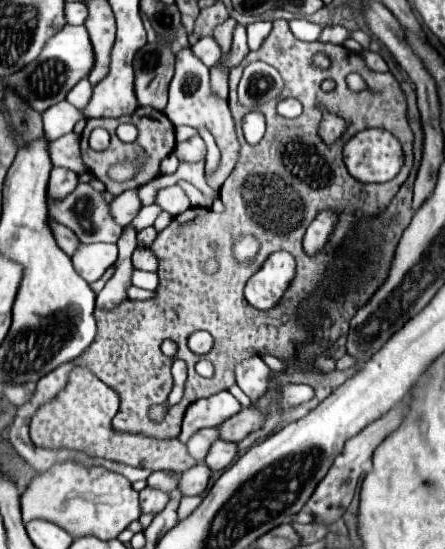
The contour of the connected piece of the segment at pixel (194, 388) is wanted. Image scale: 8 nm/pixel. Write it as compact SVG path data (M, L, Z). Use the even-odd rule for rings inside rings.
M276 20L262 48L256 52L250 52L244 58L244 64L240 64L240 68L234 68L230 72L228 84L230 84L228 104L236 122L238 140L242 142L242 152L240 152L240 160L236 168L226 178L220 190L226 212L210 214L208 210L192 208L192 210L186 210L182 216L174 218L170 226L162 230L150 246L150 250L160 260L160 268L158 268L160 288L156 290L156 298L124 300L114 310L96 308L94 312L94 318L98 324L96 338L90 344L90 348L82 354L82 360L78 360L78 364L92 368L92 372L104 384L108 384L110 388L118 392L120 410L112 420L116 430L140 432L152 438L176 438L180 434L184 412L192 402L200 398L208 398L222 390L228 390L236 384L234 366L238 362L248 360L252 356L262 356L262 354L292 358L298 346L312 342L312 326L310 322L304 322L302 318L298 318L296 314L298 304L304 302L312 292L314 294L320 292L322 282L326 278L326 266L334 260L336 246L342 244L346 232L356 222L358 210L362 212L362 218L372 218L382 214L388 208L390 200L400 190L400 186L404 184L404 180L408 178L412 168L414 134L406 120L406 94L402 92L402 88L398 90L398 80L390 72L380 74L380 72L368 70L362 56L348 48L344 52L344 46L336 46L328 42L302 42L290 32L290 26L286 20ZM318 52L330 58L330 68L322 70L314 64L314 56ZM256 60L264 60L266 64L274 64L274 68L278 68L278 72L282 74L286 82L284 98L296 98L304 106L304 112L298 118L284 118L274 110L276 102L268 104L262 110L262 114L266 116L266 134L256 146L250 146L246 144L242 134L242 118L246 116L246 108L238 102L236 86L242 76L242 68L246 68L246 64ZM350 72L358 72L368 84L368 88L362 92L352 92L346 86L346 76ZM326 78L332 78L336 82L336 88L332 92L324 92L320 88L322 80ZM318 102L324 102L330 114L336 114L344 118L346 122L346 132L334 144L324 144L324 140L318 136L318 126L322 122L322 112L316 108ZM368 126L384 128L392 132L404 148L406 164L402 172L390 182L362 184L348 174L342 162L344 142ZM328 208L334 208L334 212L338 212L338 224L330 238L330 248L324 254L310 258L302 250L302 236L308 224L312 222L312 218L318 212ZM242 234L250 234L260 242L260 250L250 264L240 264L230 250L230 242L234 242ZM212 242L218 244L218 250L210 248ZM274 250L290 252L296 258L298 272L292 286L284 294L282 302L276 308L262 312L252 308L246 302L244 284ZM210 258L218 260L218 272L214 274L206 274L202 270L202 264ZM286 316L288 316L286 344L280 344L282 342L278 338L280 324L276 322L280 320L284 322ZM198 330L206 330L214 338L214 348L206 356L202 356L202 358L208 358L216 368L212 378L202 378L194 370L200 356L190 352L186 346L186 340L190 338L190 334ZM164 338L170 338L178 344L178 352L174 358L182 358L188 364L188 380L186 380L186 390L180 404L168 410L166 420L162 424L154 424L148 418L150 406L166 402L172 390L170 368L174 358L166 358L162 354L160 344Z

